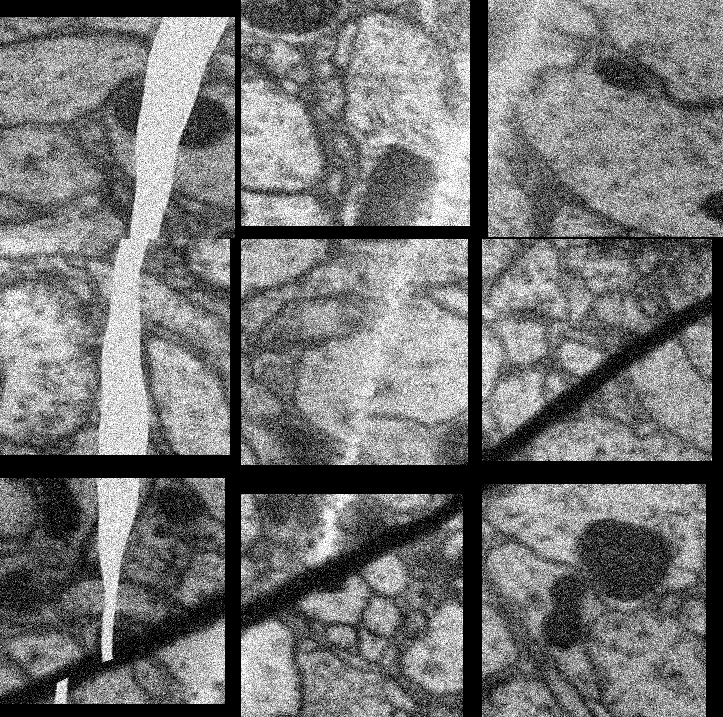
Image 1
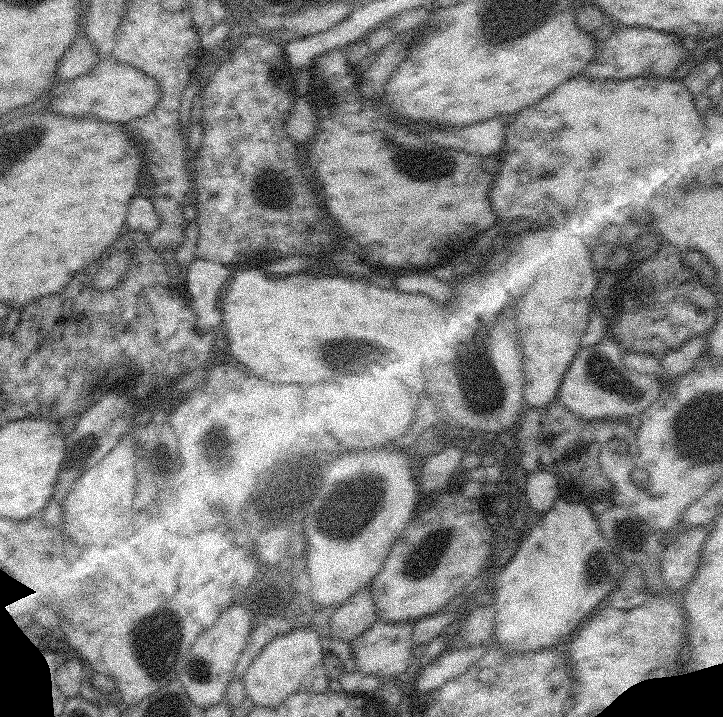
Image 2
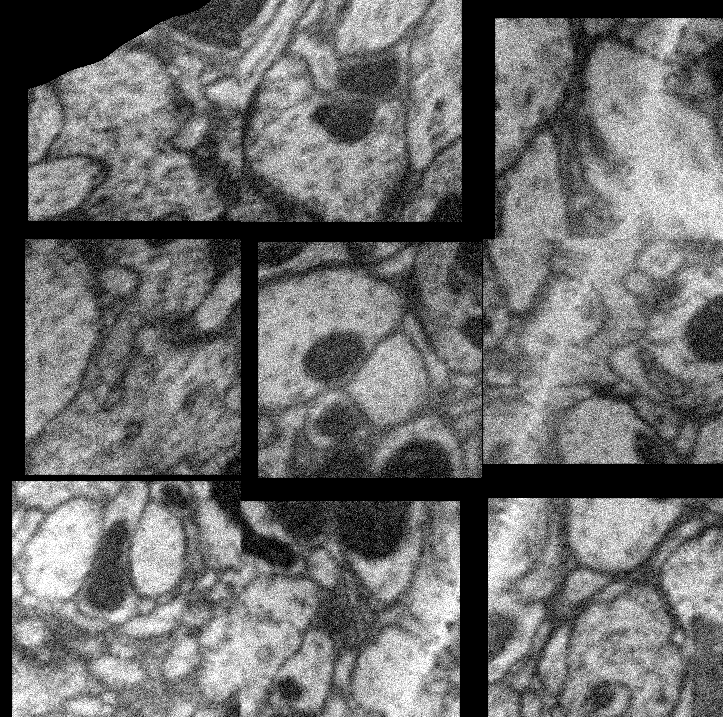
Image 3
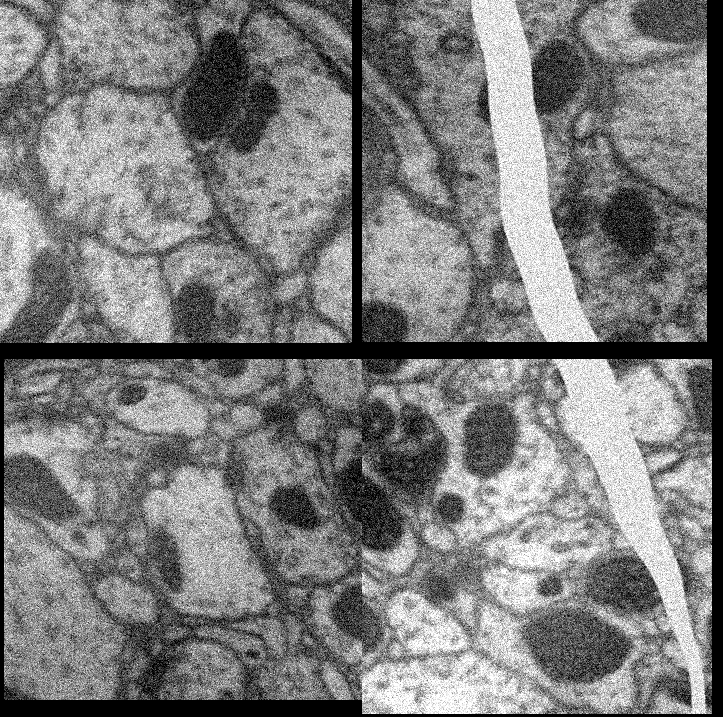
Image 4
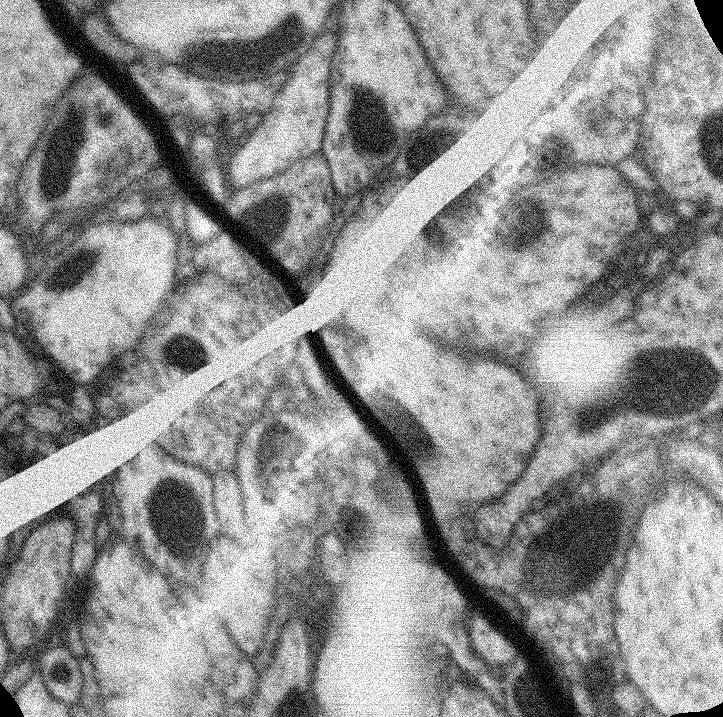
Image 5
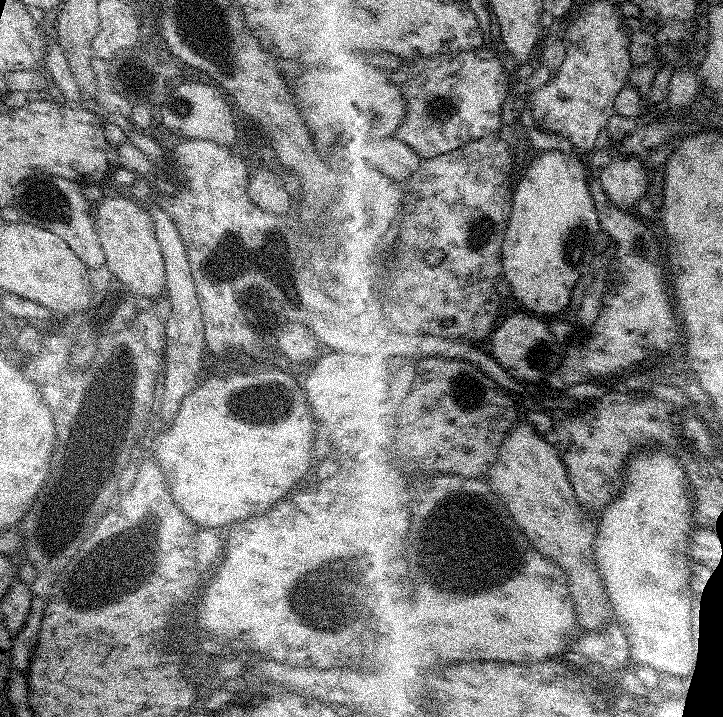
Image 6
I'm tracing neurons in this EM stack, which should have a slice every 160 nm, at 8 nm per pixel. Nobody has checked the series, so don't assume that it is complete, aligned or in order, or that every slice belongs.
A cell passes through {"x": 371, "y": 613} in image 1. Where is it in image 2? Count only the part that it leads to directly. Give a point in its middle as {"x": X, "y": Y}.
{"x": 350, "y": 620}

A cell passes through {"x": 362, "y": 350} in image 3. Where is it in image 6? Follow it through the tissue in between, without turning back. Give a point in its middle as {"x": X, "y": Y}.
{"x": 233, "y": 450}

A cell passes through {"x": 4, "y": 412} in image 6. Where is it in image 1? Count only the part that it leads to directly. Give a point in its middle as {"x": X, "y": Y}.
{"x": 612, "y": 136}

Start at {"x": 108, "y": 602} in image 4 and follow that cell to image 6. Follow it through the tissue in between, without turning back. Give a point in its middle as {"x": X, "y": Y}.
{"x": 625, "y": 182}

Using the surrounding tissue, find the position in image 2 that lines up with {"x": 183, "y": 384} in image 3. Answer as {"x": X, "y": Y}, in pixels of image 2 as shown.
{"x": 164, "y": 330}

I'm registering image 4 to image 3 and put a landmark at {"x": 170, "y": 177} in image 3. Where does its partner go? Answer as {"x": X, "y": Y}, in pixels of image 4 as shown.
{"x": 455, "y": 86}

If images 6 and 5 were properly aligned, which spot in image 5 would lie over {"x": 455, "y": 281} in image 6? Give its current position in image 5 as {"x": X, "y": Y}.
{"x": 227, "y": 313}

